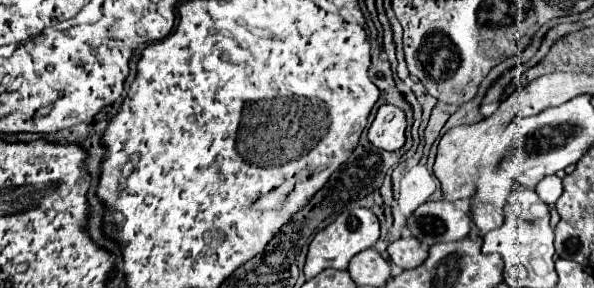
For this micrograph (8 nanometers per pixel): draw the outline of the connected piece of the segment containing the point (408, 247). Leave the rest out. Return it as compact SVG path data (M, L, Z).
M399 238L389 246L389 258L393 264L407 268L417 268L427 260L427 250L421 250L421 242L417 238Z

